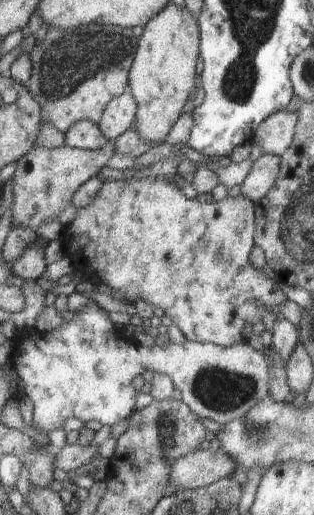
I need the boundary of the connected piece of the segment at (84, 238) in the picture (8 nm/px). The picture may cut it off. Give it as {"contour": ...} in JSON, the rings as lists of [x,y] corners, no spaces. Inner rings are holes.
{"contour":[[[131,175],[124,180],[103,182],[93,201],[87,207],[76,209],[75,218],[63,227],[62,240],[71,249],[81,249],[81,255],[83,255],[81,261],[87,267],[89,275],[95,275],[96,270],[102,283],[107,283],[109,287],[119,291],[125,299],[131,300],[133,303],[139,299],[144,299],[147,303],[151,303],[153,306],[159,305],[161,309],[164,309],[165,315],[169,316],[175,327],[181,329],[181,333],[183,333],[187,341],[217,344],[224,348],[229,348],[233,344],[244,341],[246,330],[255,322],[262,320],[262,309],[271,310],[277,314],[280,311],[280,305],[287,300],[277,281],[267,279],[263,275],[262,269],[253,269],[251,267],[249,254],[254,246],[253,238],[256,229],[254,226],[254,205],[250,199],[243,197],[243,195],[239,195],[236,198],[227,196],[222,200],[213,199],[211,203],[199,202],[196,198],[187,198],[184,192],[173,182],[173,176],[137,178]]]}

